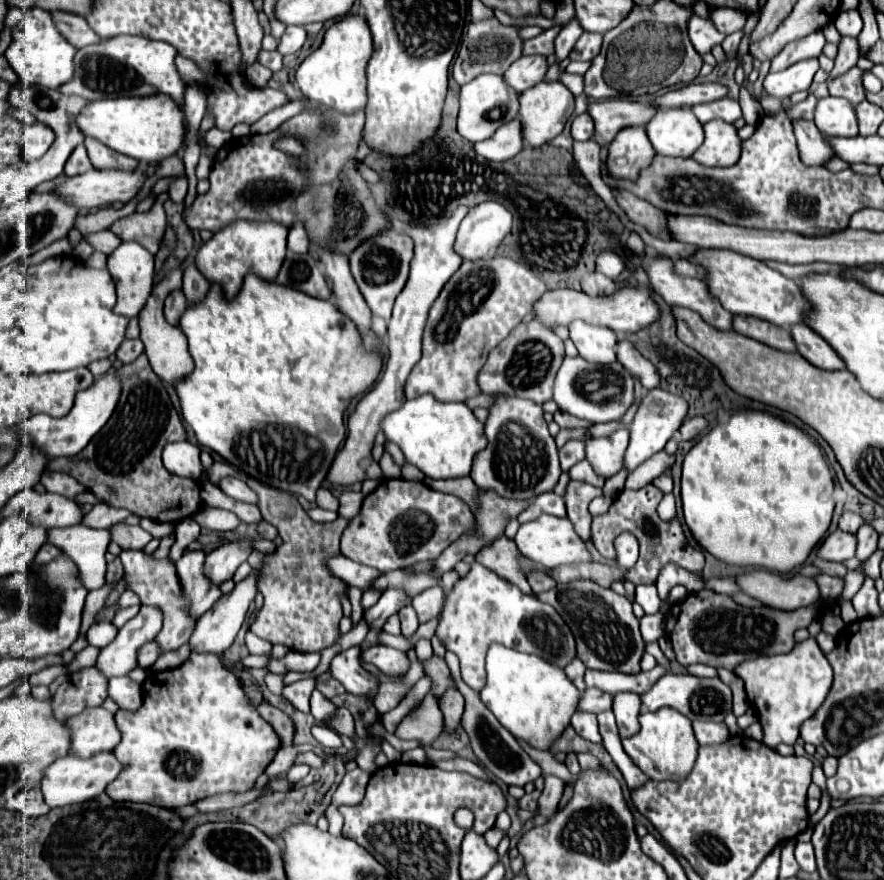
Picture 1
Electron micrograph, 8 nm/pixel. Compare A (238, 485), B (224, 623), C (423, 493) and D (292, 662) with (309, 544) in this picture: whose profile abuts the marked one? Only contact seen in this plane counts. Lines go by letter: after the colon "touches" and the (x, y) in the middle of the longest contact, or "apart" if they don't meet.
A: touches (245, 482)
B: touches (257, 582)
C: touches (341, 535)
D: touches (304, 652)

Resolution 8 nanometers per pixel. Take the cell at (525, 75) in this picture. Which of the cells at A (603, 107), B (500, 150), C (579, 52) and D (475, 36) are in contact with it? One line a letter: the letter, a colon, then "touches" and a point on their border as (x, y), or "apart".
A: apart
B: apart
C: apart
D: touches (511, 64)

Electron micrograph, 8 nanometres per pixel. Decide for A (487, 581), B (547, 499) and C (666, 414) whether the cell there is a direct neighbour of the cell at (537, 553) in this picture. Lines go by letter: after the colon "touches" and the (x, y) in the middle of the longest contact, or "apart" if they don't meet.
A: apart
B: touches (542, 514)
C: apart

